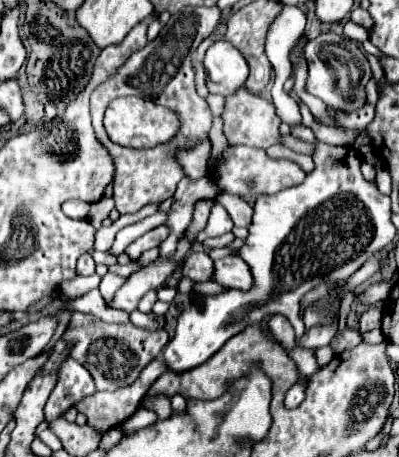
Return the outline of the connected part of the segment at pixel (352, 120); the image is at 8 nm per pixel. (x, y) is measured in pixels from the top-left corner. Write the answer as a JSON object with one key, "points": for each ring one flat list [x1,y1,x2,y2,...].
{"points":[[374,80,368,82,368,104,361,110,353,111,350,113,341,113,336,117,338,126,345,129,364,129,373,120,375,115,375,106,378,100,376,94,376,84]]}

